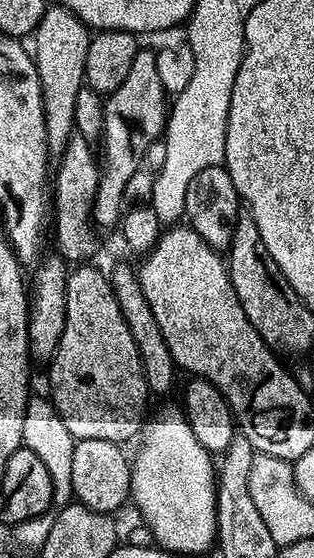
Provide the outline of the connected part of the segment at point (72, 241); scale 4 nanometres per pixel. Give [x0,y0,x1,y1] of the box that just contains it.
[53,132,100,264]

